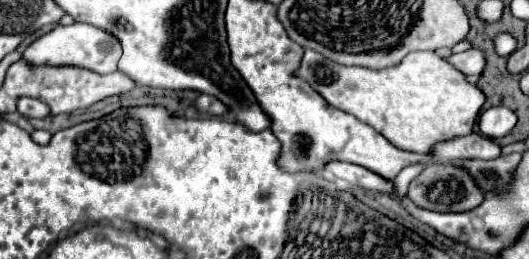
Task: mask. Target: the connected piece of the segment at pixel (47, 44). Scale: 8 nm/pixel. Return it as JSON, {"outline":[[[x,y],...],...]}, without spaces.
{"outline":[[[74,23],[68,27],[58,25],[50,33],[36,39],[24,51],[24,59],[34,65],[78,65],[98,73],[112,73],[120,61],[120,55],[122,55],[120,41],[112,33],[88,23]]]}

